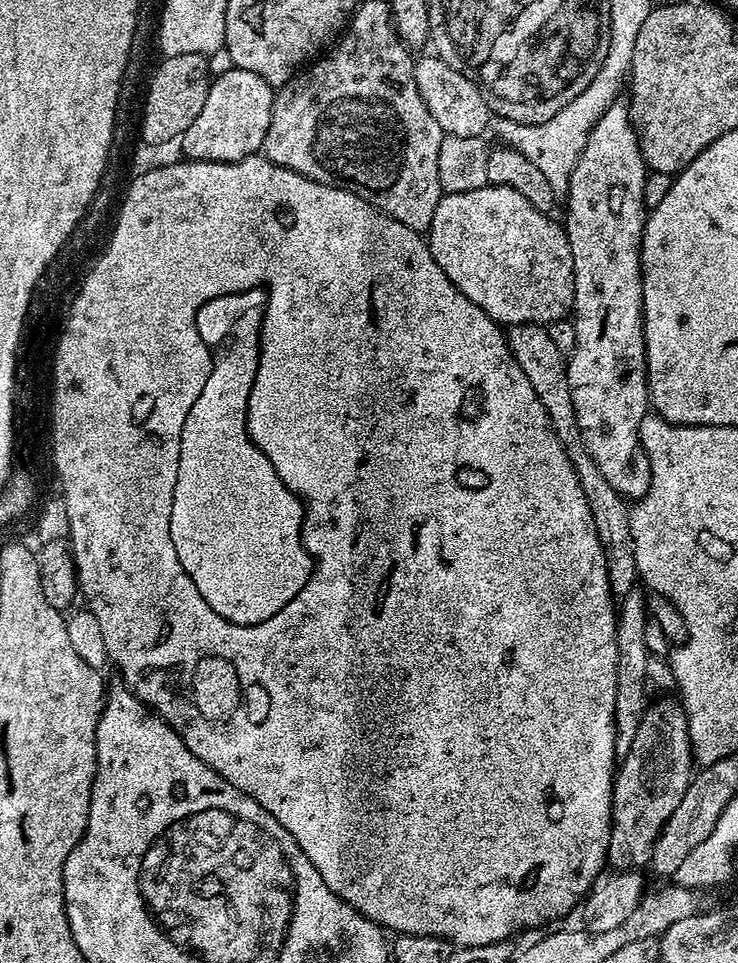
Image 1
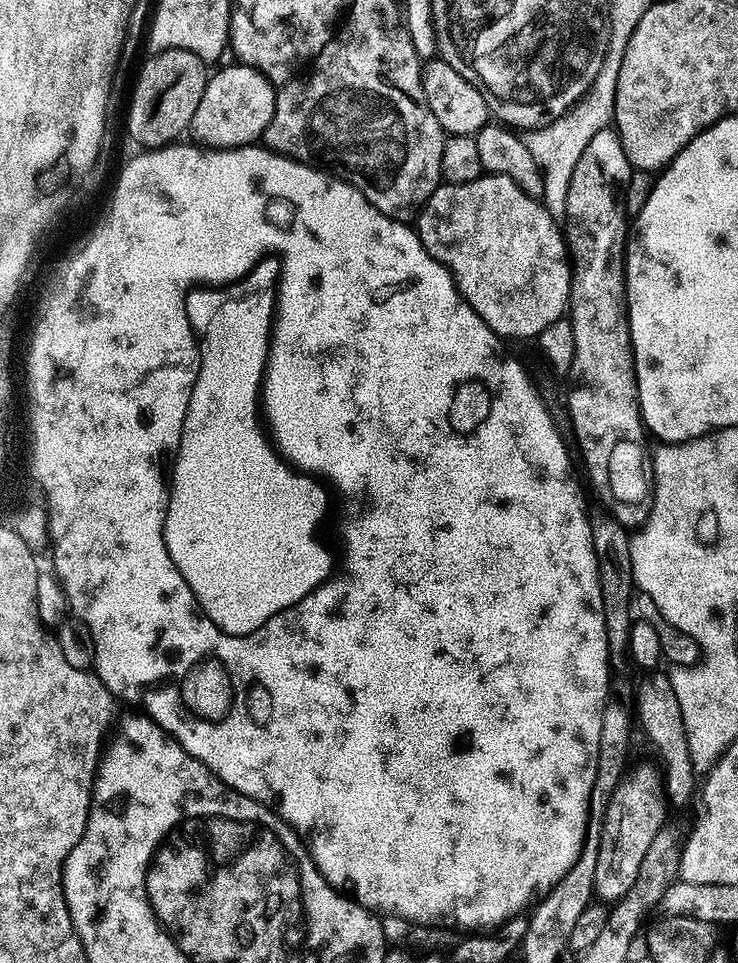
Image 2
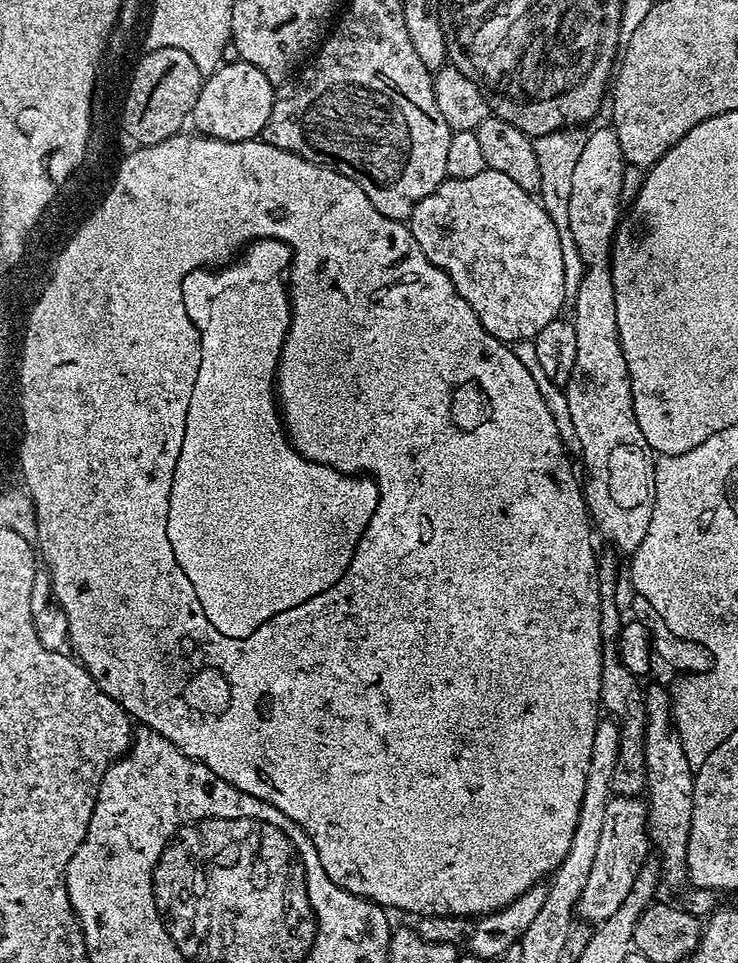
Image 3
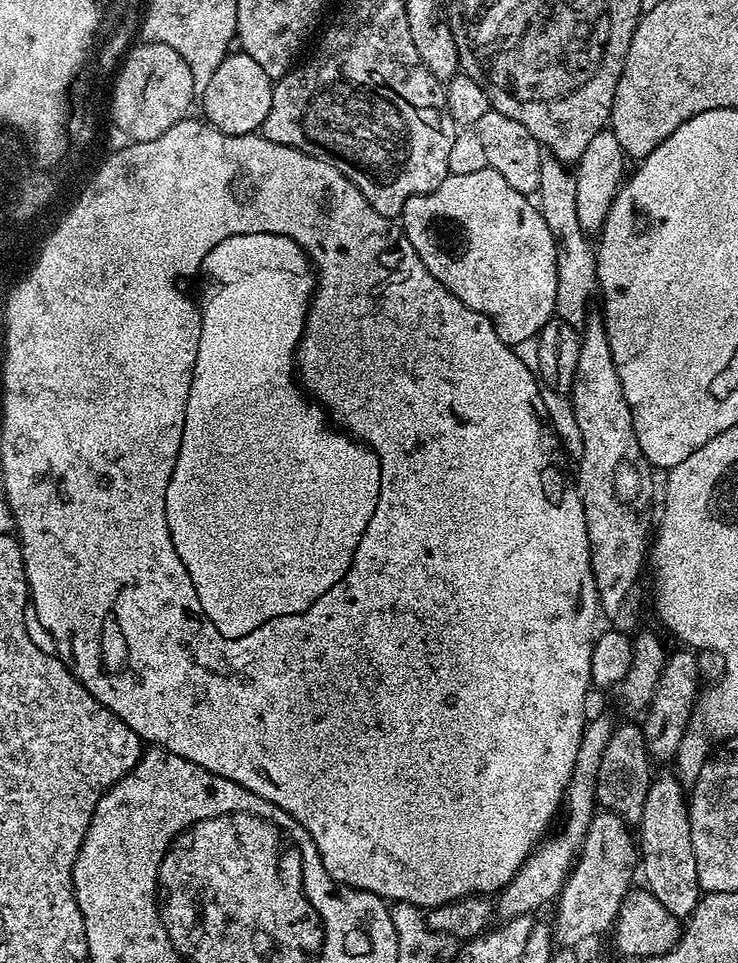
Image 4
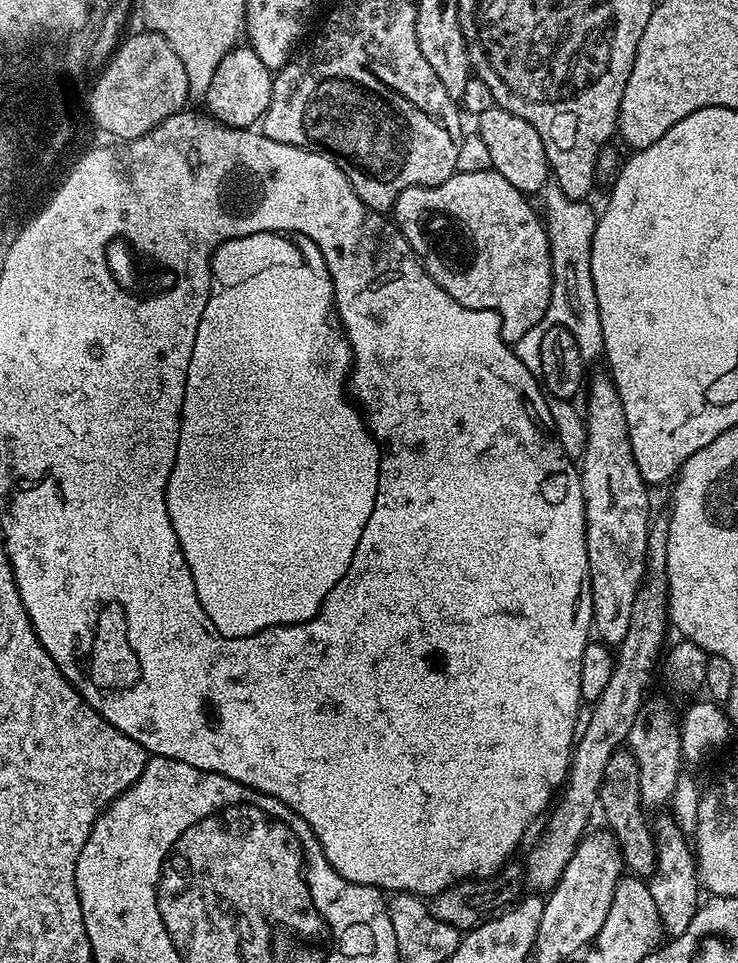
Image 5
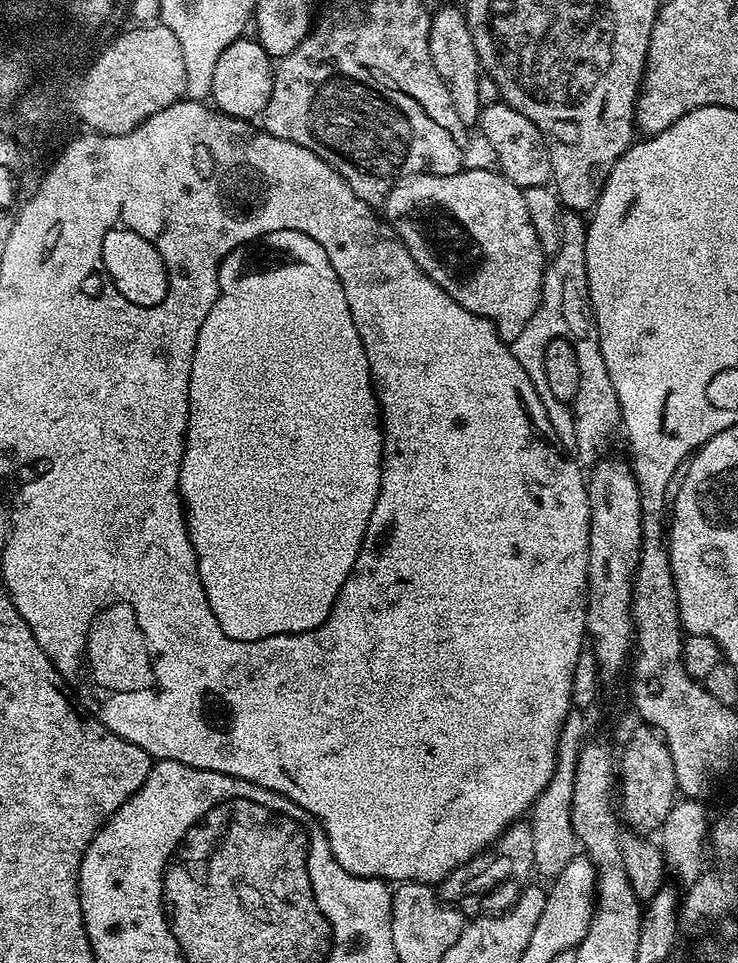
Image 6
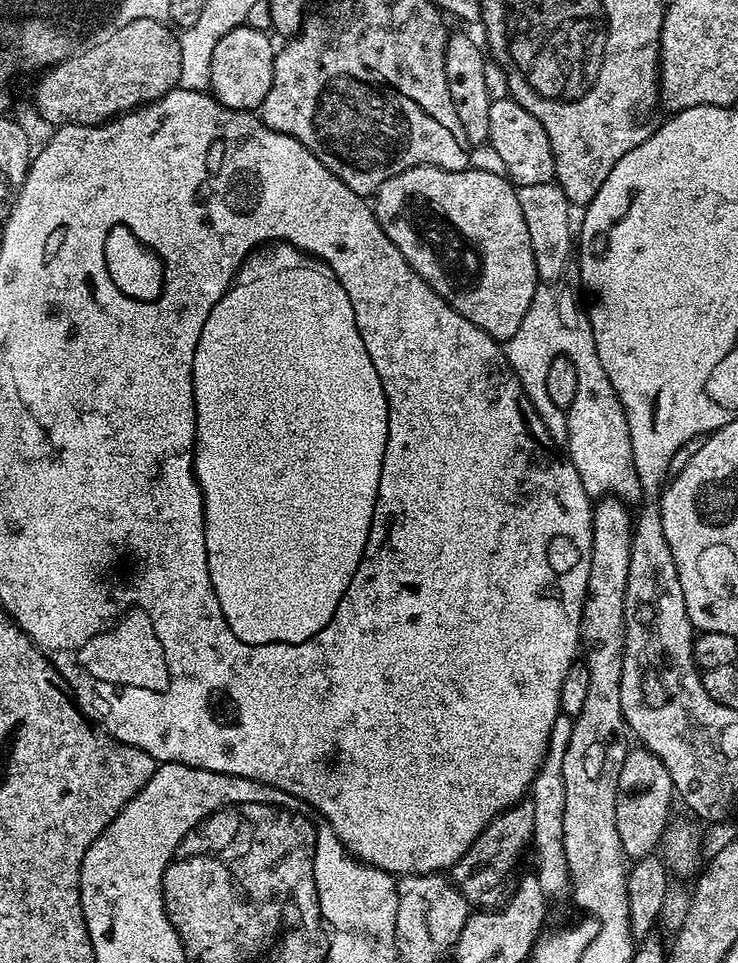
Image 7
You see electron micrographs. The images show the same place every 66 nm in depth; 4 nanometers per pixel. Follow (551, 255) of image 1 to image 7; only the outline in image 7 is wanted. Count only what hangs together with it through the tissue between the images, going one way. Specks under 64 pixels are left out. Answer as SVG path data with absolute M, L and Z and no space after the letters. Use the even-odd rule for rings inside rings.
M423 164L382 182L374 194L378 222L389 244L398 246L413 273L447 300L462 318L474 322L474 326L498 342L514 338L518 326L522 326L522 318L526 318L530 310L530 302L534 302L538 287L530 233L516 191L511 180L486 170L467 167L461 172L451 172Z

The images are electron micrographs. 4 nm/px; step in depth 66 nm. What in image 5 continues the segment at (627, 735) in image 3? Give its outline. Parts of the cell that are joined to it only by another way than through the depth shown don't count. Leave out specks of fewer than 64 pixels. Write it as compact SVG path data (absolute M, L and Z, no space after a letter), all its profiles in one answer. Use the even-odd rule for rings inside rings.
M617 750L606 764L604 780L598 792L598 806L604 810L605 824L616 839L625 867L637 877L646 878L654 873L656 843L651 827L644 825L643 804L638 786L638 764L631 752Z

